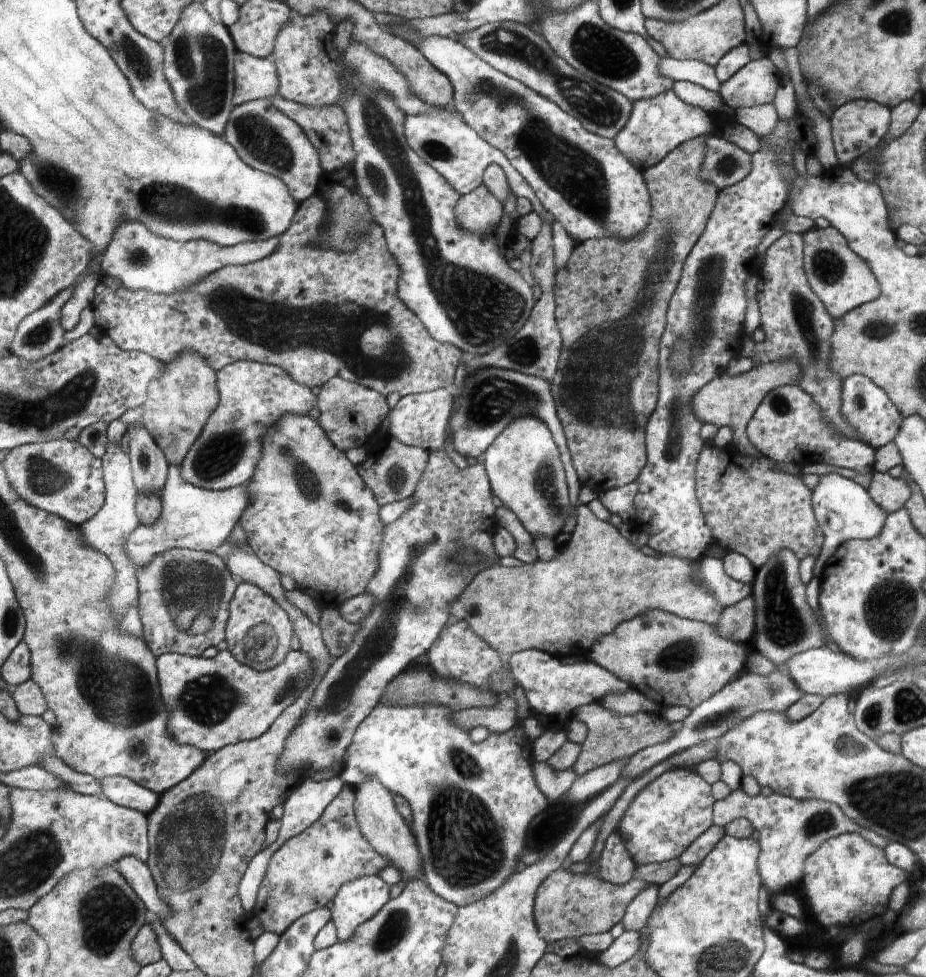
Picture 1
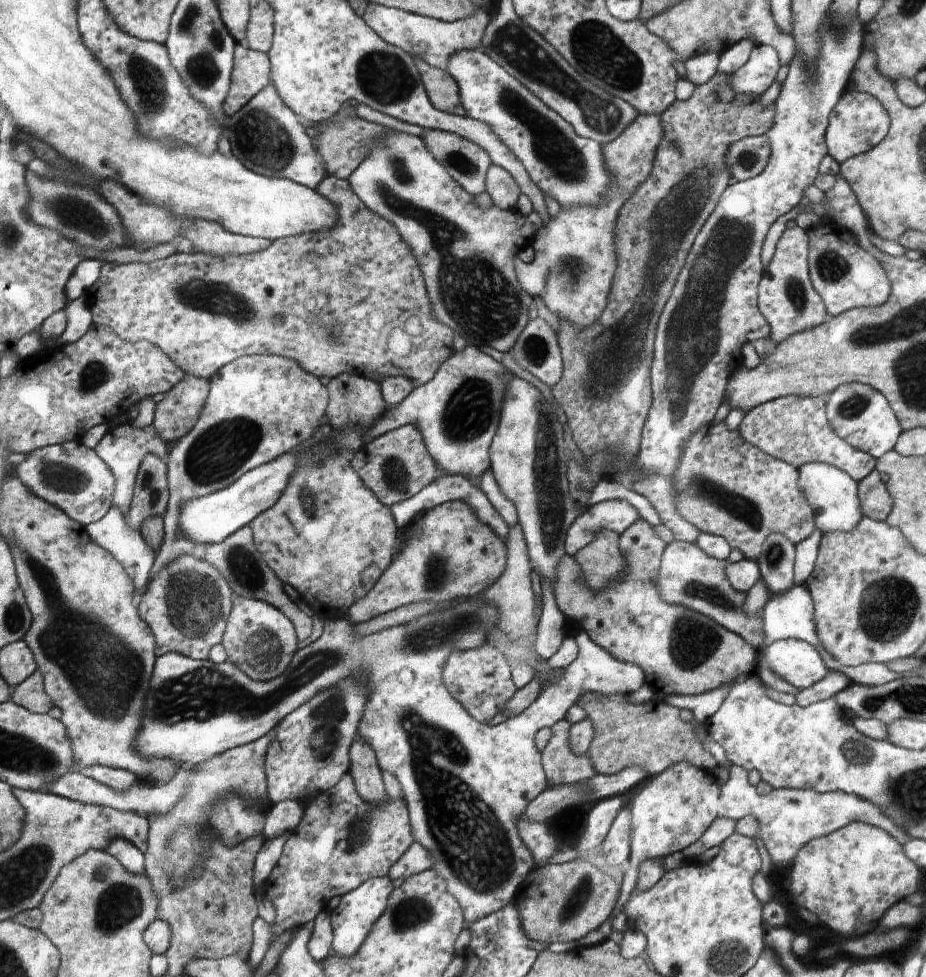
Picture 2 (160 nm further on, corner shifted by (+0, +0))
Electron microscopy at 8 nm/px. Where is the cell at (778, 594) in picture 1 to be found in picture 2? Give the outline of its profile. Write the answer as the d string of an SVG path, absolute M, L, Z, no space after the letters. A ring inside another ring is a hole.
M770 533L761 544L761 555L757 558L761 579L771 590L780 594L792 588L795 565L795 546L780 533Z

